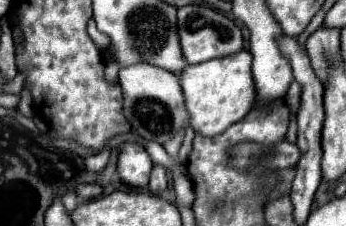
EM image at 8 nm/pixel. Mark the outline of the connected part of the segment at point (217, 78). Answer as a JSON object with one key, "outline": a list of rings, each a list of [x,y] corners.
{"outline":[[[241,51],[229,59],[213,59],[193,67],[187,65],[181,73],[181,87],[191,129],[203,137],[221,135],[229,125],[241,121],[253,107],[255,85],[251,77],[251,53]]]}

